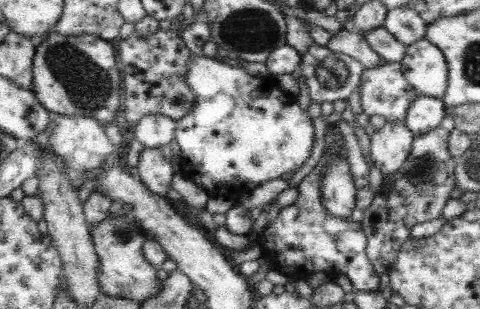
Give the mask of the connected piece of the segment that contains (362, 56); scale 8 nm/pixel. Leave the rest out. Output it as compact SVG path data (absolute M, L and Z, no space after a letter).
M341 28L338 33L332 35L326 46L335 54L345 53L345 55L353 57L367 70L378 67L384 61L369 47L363 34L357 31Z

